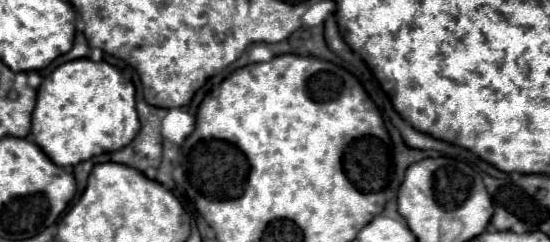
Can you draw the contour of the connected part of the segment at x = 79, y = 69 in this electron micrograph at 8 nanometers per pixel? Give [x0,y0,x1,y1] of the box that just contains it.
[31,58,137,166]

